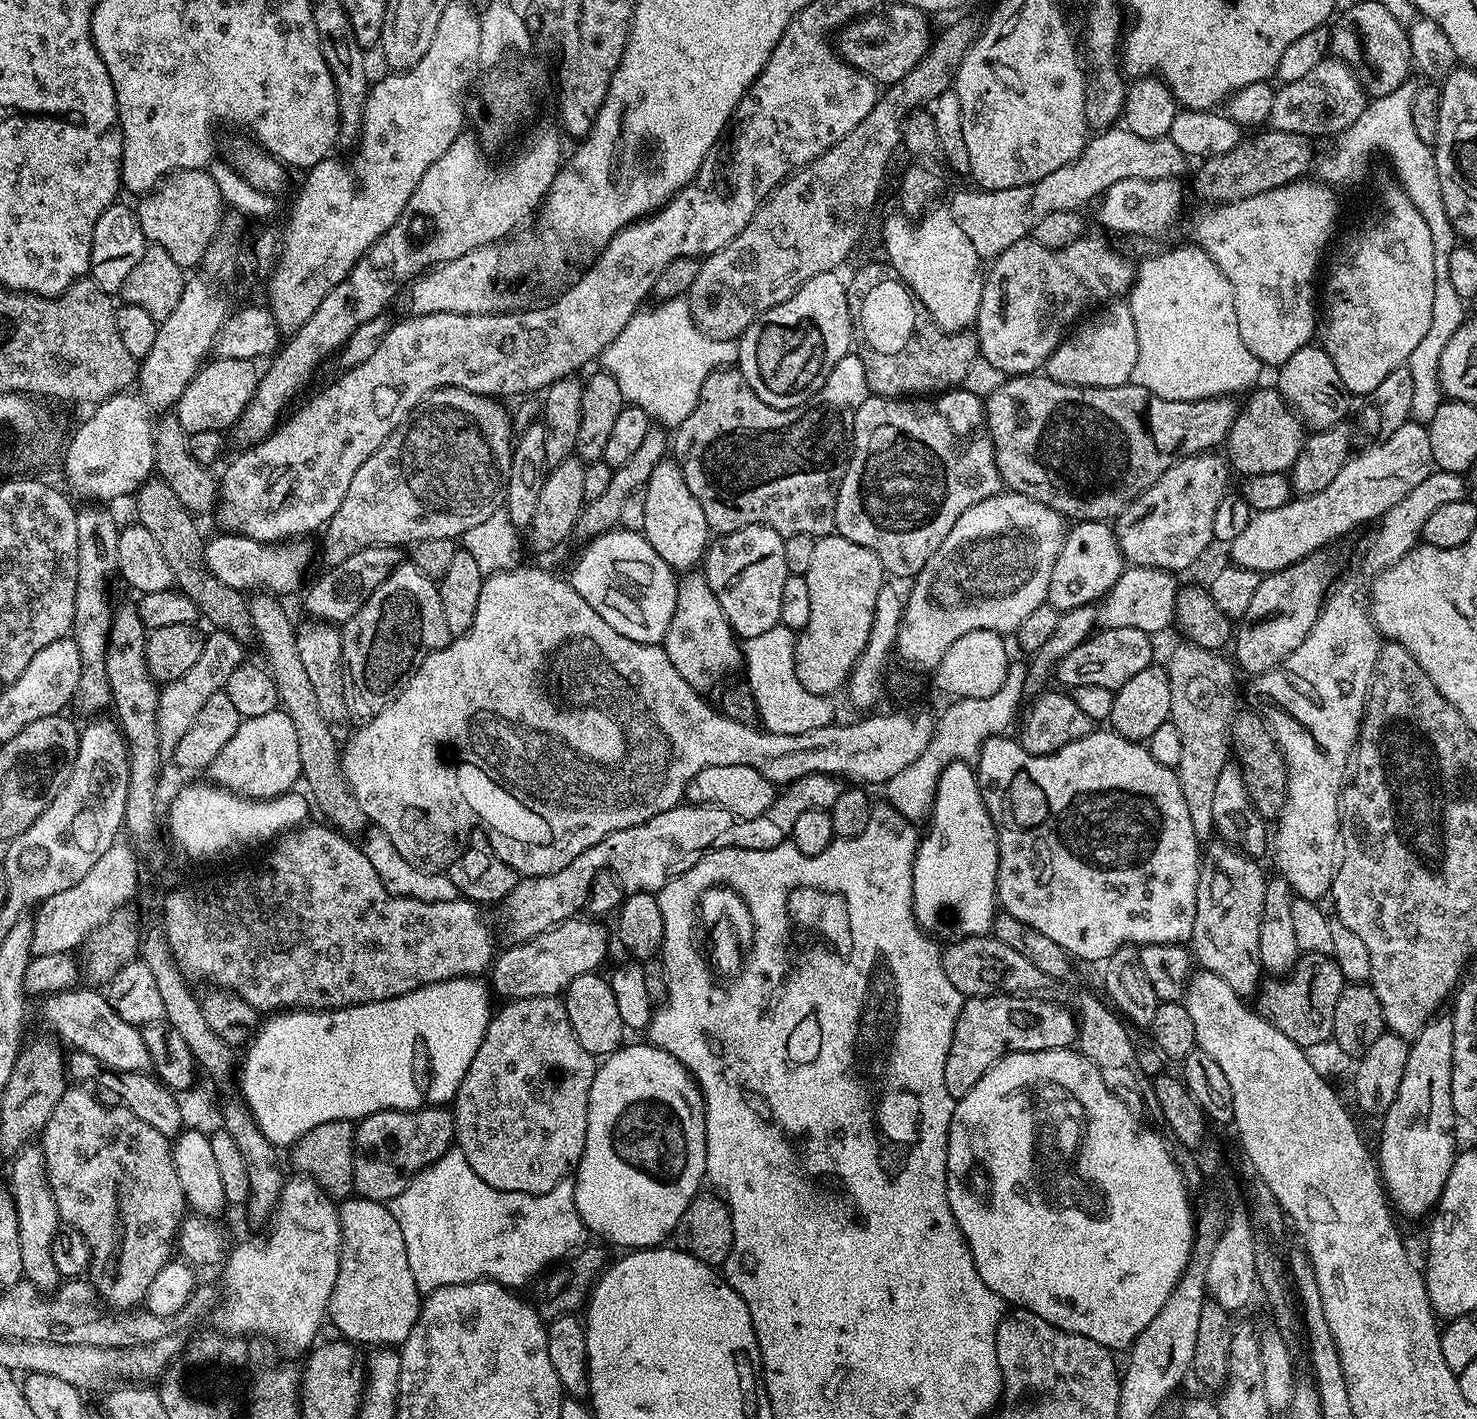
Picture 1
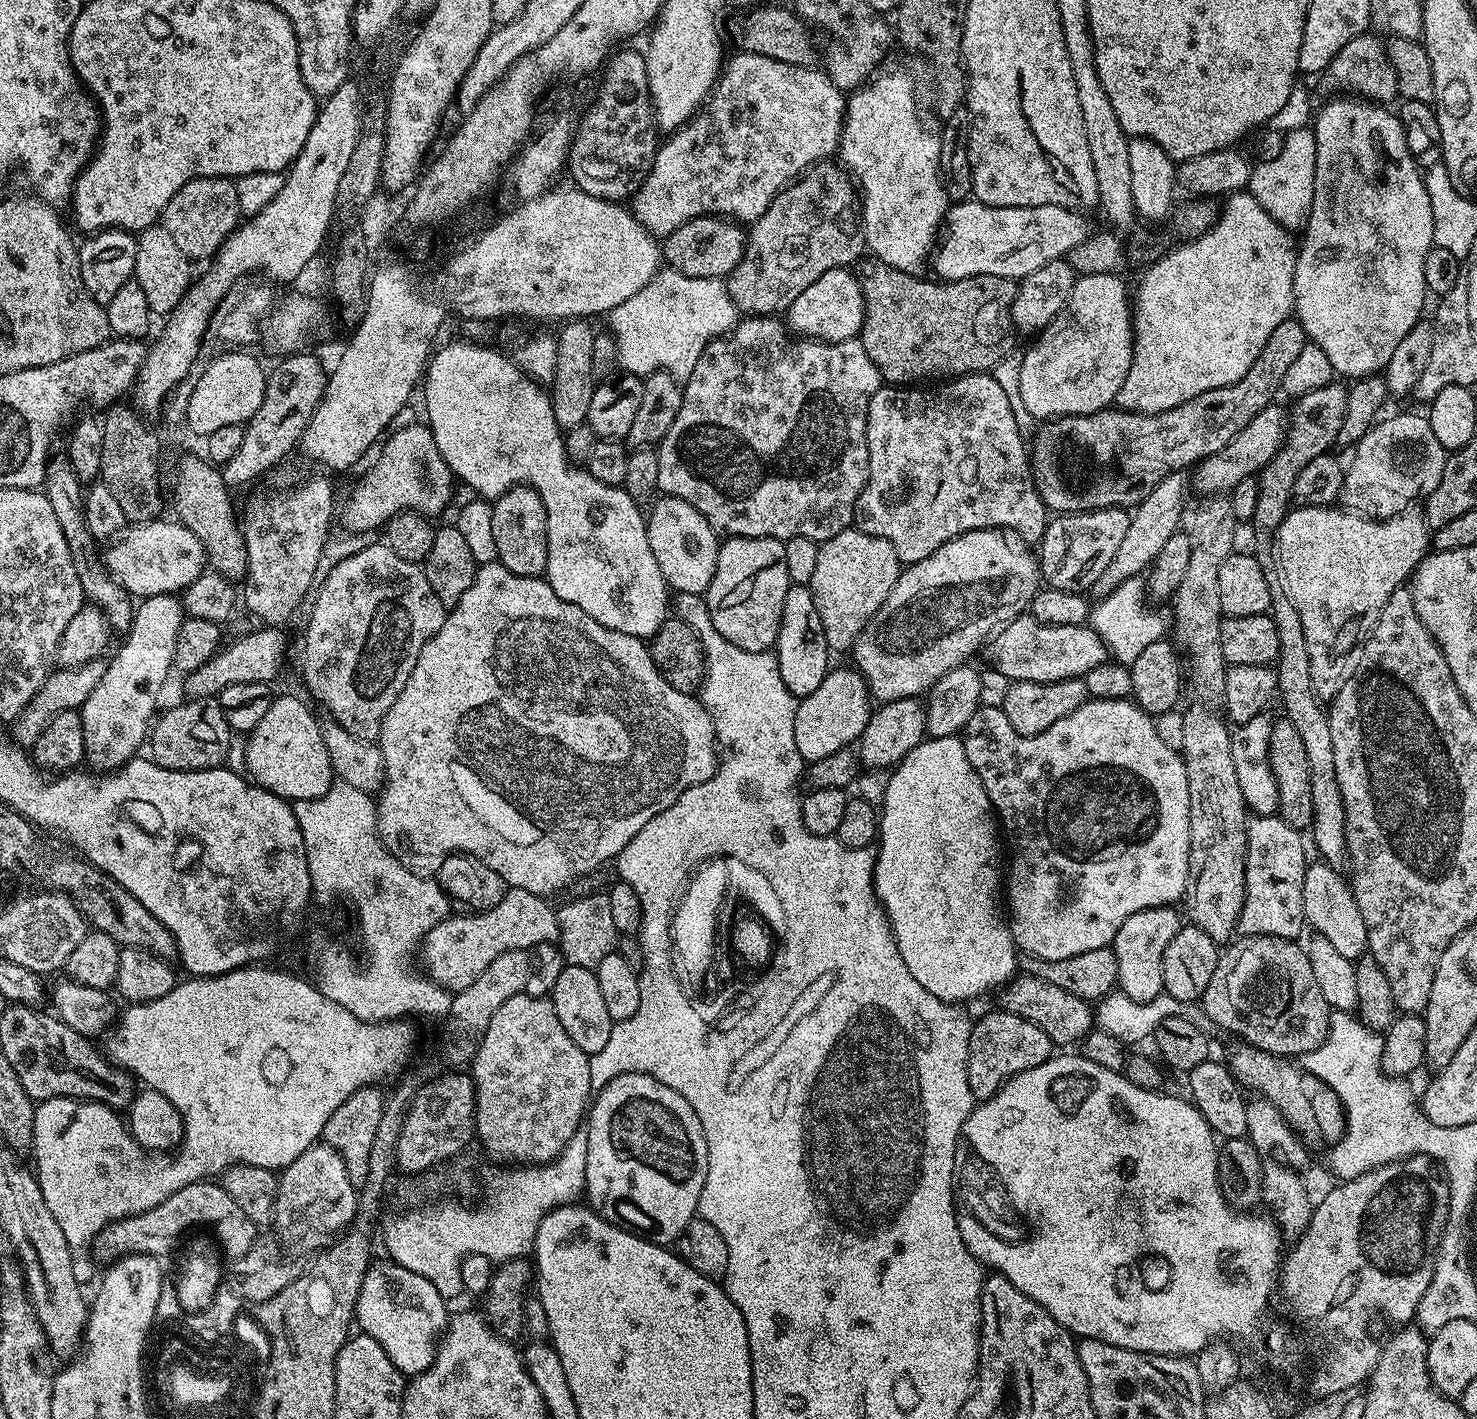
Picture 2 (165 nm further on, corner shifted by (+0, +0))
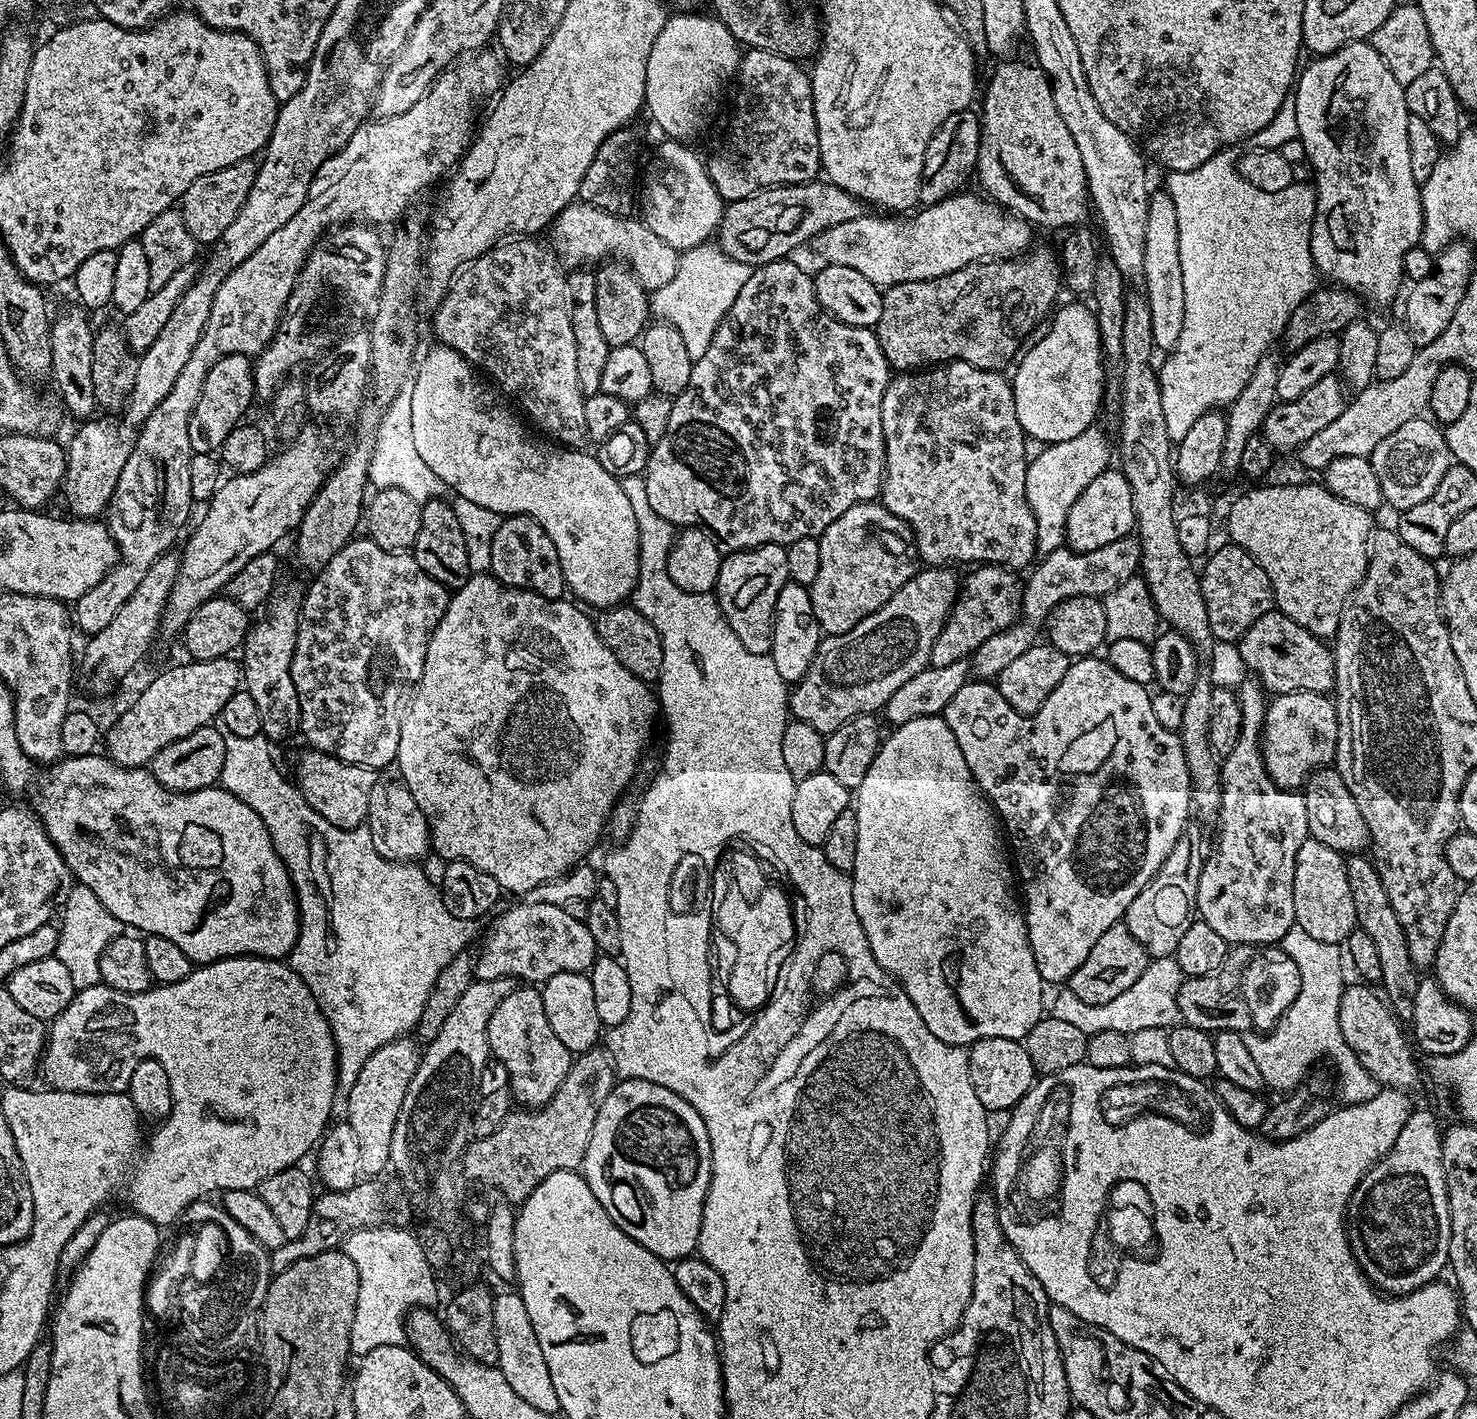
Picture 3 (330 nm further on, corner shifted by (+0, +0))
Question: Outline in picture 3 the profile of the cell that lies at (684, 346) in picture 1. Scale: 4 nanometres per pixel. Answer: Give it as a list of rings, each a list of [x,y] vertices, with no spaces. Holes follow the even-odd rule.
[[[712,242],[688,248],[680,253],[674,278],[670,278],[670,282],[666,282],[666,286],[662,286],[657,292],[651,293],[651,315],[672,324],[674,330],[682,334],[686,341],[686,351],[695,362],[702,358],[702,354],[706,354],[718,326],[738,298],[738,290],[742,290],[742,286],[746,286],[750,279],[752,269],[753,265],[730,258]]]

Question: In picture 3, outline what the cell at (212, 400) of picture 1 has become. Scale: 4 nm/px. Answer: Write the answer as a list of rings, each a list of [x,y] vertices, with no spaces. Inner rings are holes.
[[[230,354],[220,356],[214,366],[206,374],[206,380],[202,382],[202,394],[198,397],[198,406],[194,406],[194,412],[188,419],[188,429],[190,430],[190,446],[193,453],[215,453],[226,442],[226,434],[234,430],[245,419],[248,406],[254,397],[256,379],[254,377],[254,364],[251,359],[242,354]]]

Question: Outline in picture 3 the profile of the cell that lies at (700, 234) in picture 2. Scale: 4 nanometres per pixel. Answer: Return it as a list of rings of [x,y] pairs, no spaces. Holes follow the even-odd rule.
[[[817,178],[809,184],[779,184],[777,188],[764,188],[761,192],[755,192],[741,200],[733,200],[725,207],[718,229],[718,246],[727,256],[738,262],[746,262],[753,266],[769,264],[775,260],[791,257],[792,251],[799,244],[806,243],[808,239],[809,243],[826,229],[842,226],[842,222],[854,222],[854,218],[862,218],[864,215],[866,215],[864,201],[827,179]]]

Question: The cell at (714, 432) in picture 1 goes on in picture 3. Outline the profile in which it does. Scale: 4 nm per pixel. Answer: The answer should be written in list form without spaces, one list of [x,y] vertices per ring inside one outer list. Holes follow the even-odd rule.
[[[785,258],[753,267],[750,279],[746,286],[742,286],[742,290],[738,290],[738,298],[718,326],[706,354],[702,354],[702,358],[693,363],[686,390],[673,399],[666,434],[662,434],[657,444],[651,445],[648,464],[642,473],[646,482],[646,495],[650,498],[654,514],[666,518],[666,522],[674,526],[703,526],[711,532],[712,539],[725,553],[742,552],[745,548],[757,548],[763,544],[787,546],[798,542],[798,538],[819,538],[830,526],[830,522],[834,522],[834,518],[842,518],[850,506],[875,501],[880,495],[880,487],[884,485],[886,454],[882,434],[882,398],[890,379],[888,359],[882,354],[882,346],[873,329],[850,326],[834,318],[821,306],[816,297],[813,277],[807,276],[794,261],[795,259]]]

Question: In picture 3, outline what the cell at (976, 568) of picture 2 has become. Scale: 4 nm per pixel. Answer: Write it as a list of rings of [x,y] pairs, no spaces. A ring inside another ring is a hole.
[[[928,566],[917,571],[910,582],[900,589],[874,614],[862,618],[854,630],[841,636],[824,636],[818,650],[801,680],[795,681],[790,692],[790,712],[797,721],[808,723],[823,734],[838,730],[856,716],[876,714],[883,709],[885,702],[914,674],[929,667],[932,659],[932,647],[942,630],[942,626],[952,613],[958,595],[958,576],[948,566]]]

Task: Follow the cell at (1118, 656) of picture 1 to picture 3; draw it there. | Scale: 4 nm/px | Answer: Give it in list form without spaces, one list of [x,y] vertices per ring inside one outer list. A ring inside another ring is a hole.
[[[986,564],[971,569],[968,577],[963,577],[962,587],[956,597],[956,605],[948,620],[942,626],[932,647],[931,667],[950,666],[950,662],[968,660],[986,638],[1011,628],[1020,614],[1022,580],[1015,571],[1002,568],[998,564]]]

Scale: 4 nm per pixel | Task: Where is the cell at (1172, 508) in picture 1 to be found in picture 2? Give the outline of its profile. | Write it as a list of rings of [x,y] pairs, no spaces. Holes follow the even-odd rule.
[[[1273,402],[1266,405],[1258,414],[1254,414],[1250,421],[1238,435],[1230,441],[1218,454],[1210,454],[1206,459],[1195,465],[1190,476],[1190,484],[1201,494],[1228,494],[1231,493],[1242,478],[1256,476],[1268,465],[1270,458],[1278,454],[1278,450],[1284,444],[1284,433],[1288,430],[1289,417],[1279,408],[1279,403]]]

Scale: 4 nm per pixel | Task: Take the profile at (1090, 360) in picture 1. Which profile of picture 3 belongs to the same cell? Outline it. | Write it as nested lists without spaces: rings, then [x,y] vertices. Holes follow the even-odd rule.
[[[1062,304],[1051,317],[1048,333],[1019,357],[1016,373],[1010,376],[1014,410],[1025,437],[1041,440],[1044,446],[1078,438],[1082,430],[1093,427],[1104,396],[1106,357],[1100,346],[1096,313],[1089,305]]]

